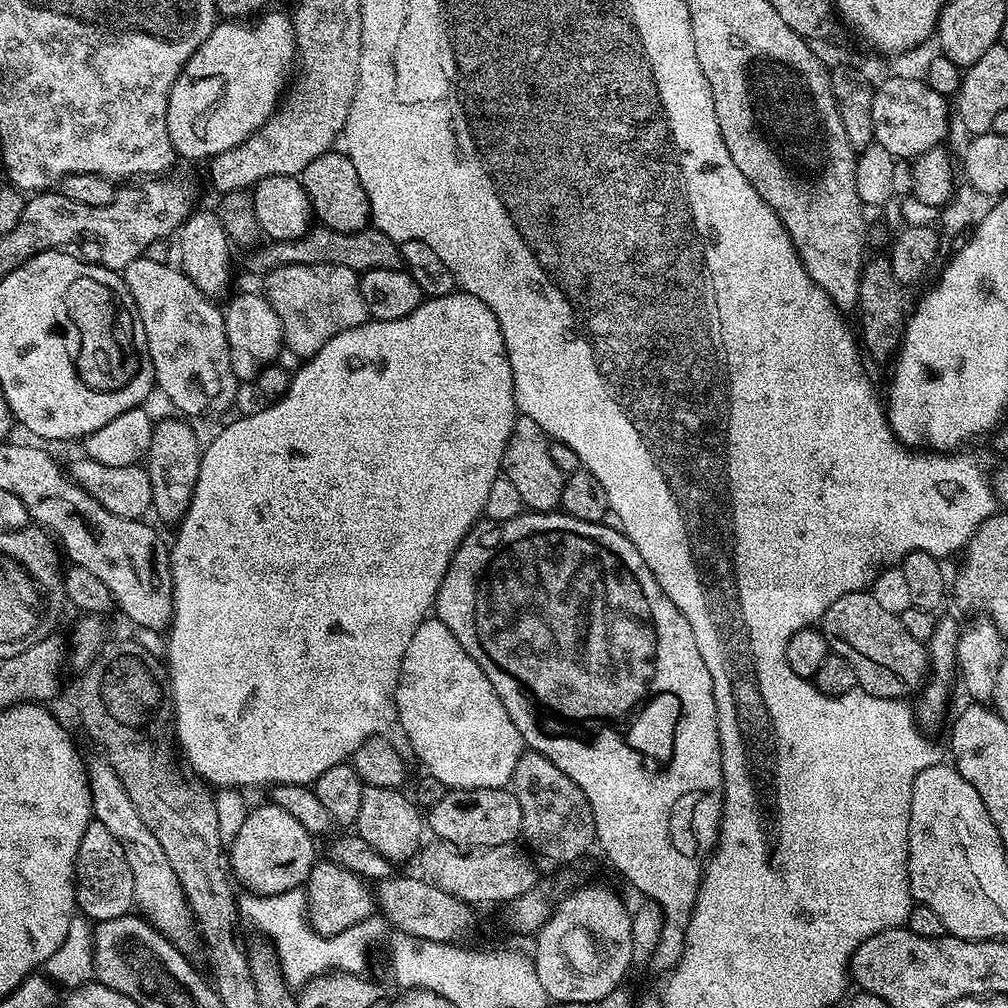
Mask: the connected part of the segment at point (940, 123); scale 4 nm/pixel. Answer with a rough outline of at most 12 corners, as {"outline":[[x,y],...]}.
{"outline":[[923,79],[874,88],[874,141],[908,162],[941,147],[950,104]]}

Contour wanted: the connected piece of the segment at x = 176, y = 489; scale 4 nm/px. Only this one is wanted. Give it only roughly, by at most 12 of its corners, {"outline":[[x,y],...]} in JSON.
{"outline":[[178,416],[152,429],[151,511],[171,526],[194,498],[202,442]]}

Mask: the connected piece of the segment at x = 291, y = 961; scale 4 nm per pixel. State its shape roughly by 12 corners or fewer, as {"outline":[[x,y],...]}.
{"outline":[[241,895],[238,912],[299,990],[329,971],[363,973],[384,936],[379,915],[323,936],[308,898]]}

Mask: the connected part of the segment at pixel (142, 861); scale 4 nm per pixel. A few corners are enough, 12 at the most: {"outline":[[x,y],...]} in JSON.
{"outline":[[87,761],[92,814],[130,862],[136,904],[188,950],[198,928],[174,866],[114,766]]}

